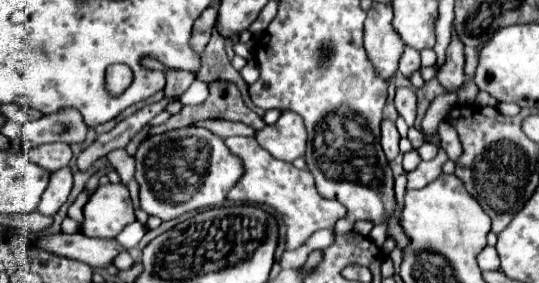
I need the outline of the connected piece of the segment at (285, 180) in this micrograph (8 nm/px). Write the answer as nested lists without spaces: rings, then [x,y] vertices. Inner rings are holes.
[[[226,138],[224,140],[234,156],[240,156],[244,164],[244,176],[232,192],[228,192],[228,200],[232,202],[248,202],[248,204],[268,204],[270,210],[278,210],[288,228],[286,232],[286,248],[294,250],[306,242],[320,228],[334,228],[334,222],[346,216],[346,208],[338,200],[322,198],[314,186],[314,178],[308,170],[298,170],[288,162],[276,160],[264,148],[258,146],[254,138]]]

